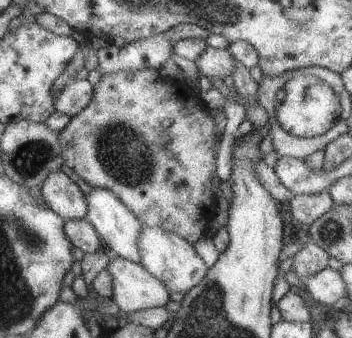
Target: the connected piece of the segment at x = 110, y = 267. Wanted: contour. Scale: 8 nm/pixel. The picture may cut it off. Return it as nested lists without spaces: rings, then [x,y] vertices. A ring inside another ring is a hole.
[[[111,255],[105,269],[111,274],[111,299],[122,315],[164,306],[169,300],[165,285],[140,263]]]

